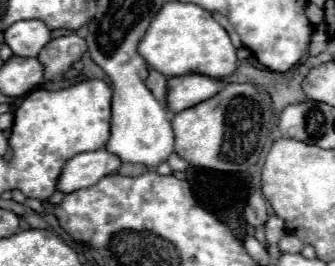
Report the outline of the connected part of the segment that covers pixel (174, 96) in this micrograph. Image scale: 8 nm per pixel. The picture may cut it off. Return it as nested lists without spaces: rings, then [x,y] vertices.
[[[186,74],[170,78],[166,88],[166,108],[176,114],[184,108],[192,108],[192,104],[208,100],[208,96],[214,96],[220,88],[220,82],[200,74]]]

